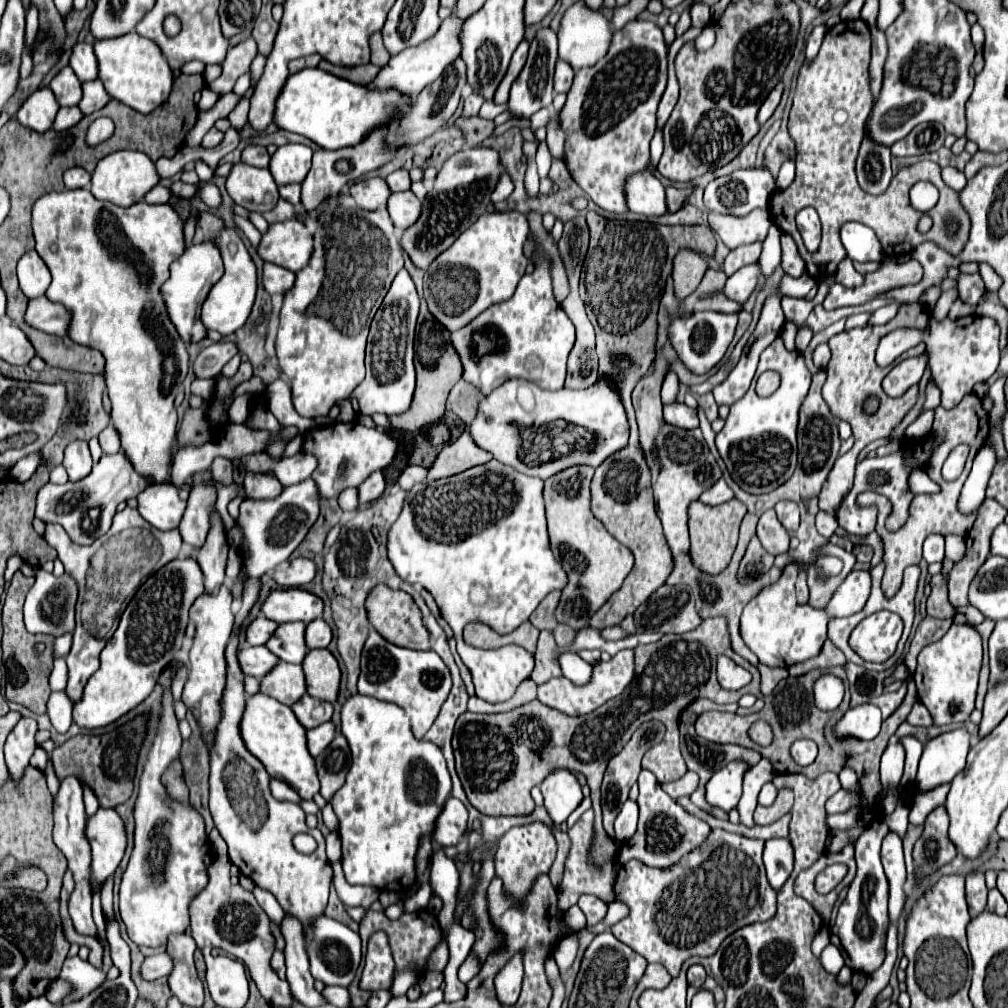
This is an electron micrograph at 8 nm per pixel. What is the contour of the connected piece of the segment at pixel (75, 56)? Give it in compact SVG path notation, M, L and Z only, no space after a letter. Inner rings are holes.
M77 42L73 46L69 66L73 68L73 72L81 82L97 78L97 58L93 54L93 46L87 42Z

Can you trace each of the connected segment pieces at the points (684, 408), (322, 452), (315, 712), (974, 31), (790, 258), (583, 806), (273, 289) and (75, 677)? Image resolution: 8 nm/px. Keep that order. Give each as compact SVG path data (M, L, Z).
M675 402L675 404L665 406L663 408L663 414L665 414L665 422L667 424L673 424L677 428L691 430L691 428L697 428L699 426L697 410L689 408L687 404L681 404L681 402Z
M335 422L325 428L311 428L305 432L303 454L311 454L317 458L317 468L313 470L311 478L317 484L317 492L321 498L335 498L347 486L359 486L373 470L387 468L397 452L397 442L389 438L385 432L375 428L367 428L359 422Z
M305 694L305 698L297 700L291 706L291 710L293 710L295 718L301 722L301 726L305 726L305 728L319 726L319 724L331 720L331 714L333 714L333 706L329 702L309 698L307 694Z
M977 22L971 26L971 39L976 52L982 52L985 42L985 35L982 27Z
M781 234L781 248L783 248L783 272L789 276L801 276L805 272L805 262L797 252L797 244L787 234Z
M585 784L583 786L583 800L581 800L581 804L571 812L571 816L567 818L567 828L571 828L577 820L579 820L579 816L585 812L585 810L589 810L591 808L591 798L589 798L589 786Z
M263 264L263 288L273 296L273 294L285 294L285 290L289 290L293 286L293 278L295 274L281 268L281 266L273 266L273 264Z
M77 622L77 628L73 632L73 644L71 650L67 654L67 670L69 670L69 678L67 678L67 696L73 704L77 704L83 696L83 688L89 680L89 676L99 668L99 654L103 650L103 646L107 644L109 636L105 638L95 638L91 636L81 622Z

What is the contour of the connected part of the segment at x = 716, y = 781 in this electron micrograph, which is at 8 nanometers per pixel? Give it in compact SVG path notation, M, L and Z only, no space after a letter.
M731 762L725 768L717 770L711 780L707 782L707 802L713 806L723 808L729 812L731 808L737 806L737 798L741 796L741 782L743 782L743 772L749 766L745 762Z

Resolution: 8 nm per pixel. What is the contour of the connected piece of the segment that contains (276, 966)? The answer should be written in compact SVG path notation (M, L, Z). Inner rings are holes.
M273 952L273 956L271 956L271 968L275 970L275 974L281 978L281 980L285 980L285 956L283 956L283 952Z

